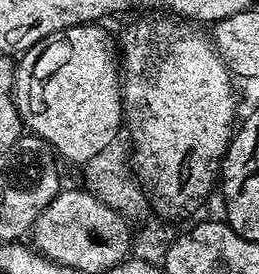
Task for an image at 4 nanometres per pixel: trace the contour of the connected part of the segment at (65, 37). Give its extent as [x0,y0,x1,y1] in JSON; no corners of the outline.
[16,23,123,167]

